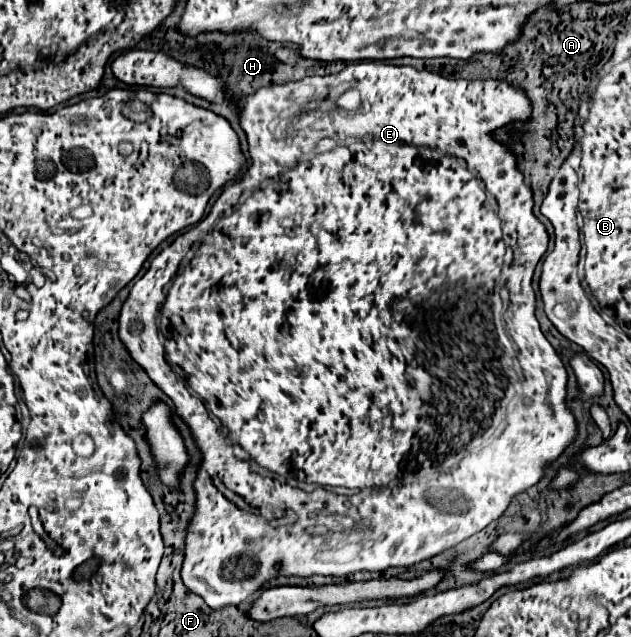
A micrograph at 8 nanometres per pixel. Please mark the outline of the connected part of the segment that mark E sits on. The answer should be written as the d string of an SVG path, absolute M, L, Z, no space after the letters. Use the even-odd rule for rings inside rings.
M355 63L355 65L343 69L341 73L335 73L335 75L305 77L305 79L295 81L295 83L283 83L283 85L261 87L261 89L257 89L257 91L251 93L251 95L239 97L239 105L235 105L235 107L237 107L237 113L239 113L241 129L243 129L245 135L247 135L247 145L249 145L249 155L251 155L249 167L245 169L245 173L241 175L239 181L235 181L233 185L225 185L225 187L223 187L223 193L219 195L219 199L217 199L215 205L211 207L211 213L209 213L205 219L201 219L201 221L199 221L195 227L191 227L187 233L183 233L183 235L179 235L175 241L171 241L171 243L151 261L147 273L131 285L129 295L127 295L127 299L125 299L125 303L123 303L123 309L121 309L121 317L119 317L119 339L123 341L123 345L125 345L125 349L129 351L131 359L133 359L141 369L145 369L145 373L149 375L149 379L173 401L173 411L175 411L175 415L179 415L179 417L185 421L185 425L189 427L191 437L193 437L197 449L201 451L201 465L199 465L199 469L197 469L197 479L193 481L193 489L195 489L195 495L197 495L197 503L195 503L195 513L193 513L193 517L191 517L191 523L187 525L187 535L185 535L185 559L183 559L183 567L181 567L181 579L183 579L185 587L187 587L189 591L201 595L203 601L205 601L211 609L221 609L221 607L227 607L227 605L239 605L239 603L243 603L247 597L251 597L265 581L269 581L269 579L273 579L273 577L279 577L279 575L285 575L285 577L289 577L289 575L299 575L299 577L309 577L309 575L335 575L335 577L343 577L343 575L357 573L357 571L383 571L383 569L387 569L387 567L411 567L411 565L415 565L415 563L419 563L419 561L423 561L423 559L431 559L431 557L443 553L445 549L455 547L455 545L461 543L463 539L475 535L477 531L485 529L491 521L499 519L499 517L507 511L507 507L511 505L511 499L513 499L515 495L527 491L529 487L537 485L537 483L545 477L545 467L547 467L549 463L557 461L557 459L561 457L561 453L577 439L577 421L575 421L575 415L571 413L571 409L567 407L567 379L569 379L569 377L567 377L567 369L565 369L565 365L561 363L559 355L555 353L553 345L545 339L545 335L543 335L543 331L541 331L541 327L539 327L539 321L535 319L535 291L533 291L533 287L531 287L531 277L533 277L533 271L535 271L539 259L541 259L543 253L547 251L549 235L547 235L543 223L533 215L531 187L525 185L525 179L523 179L523 173L521 173L519 167L517 167L515 155L507 149L505 143L501 143L499 139L493 137L493 133L495 133L497 129L501 129L501 127L513 125L513 123L517 123L517 121L527 123L527 121L531 119L531 101L529 101L529 97L525 95L523 89L513 87L513 85L501 81L501 79L447 79L447 77L437 75L437 73L431 73L431 71L417 71L417 69L407 67L407 65L397 67L397 65L387 65L387 63ZM311 99L321 99L321 117L325 119L325 127L331 125L331 123L335 123L335 131L341 129L339 139L333 140L341 141L348 137L354 137L356 139L363 139L363 141L355 141L355 143L351 143L351 145L339 145L339 147L333 147L331 151L317 153L317 155L313 155L311 159L303 161L303 155L307 153L307 129L311 129L311 127L303 127L303 131L299 131L299 119L305 119L305 113L301 113L301 107L303 107L303 103L311 103ZM350 104L360 106L360 109L358 111L348 110L352 109L351 106L353 105ZM505 257L511 259L511 275L507 281L507 289L510 297L510 304L508 307L509 315L504 316L505 321L503 321L503 319L497 321L495 309L497 309L497 311L501 309L501 299L499 299L499 275L501 275L501 267L503 267L503 263L505 263L505 261L503 261ZM159 311L161 311L161 333L163 333L163 339L165 339L165 347L163 347L163 339L161 339L161 333L159 333L159 327L157 327L157 319L155 319L155 317L159 315ZM453 311L457 311L457 317L459 317L459 329L455 329L455 331L449 329L449 321L447 321L447 315L449 315L449 319L451 319L451 313L453 313ZM467 315L473 315L473 323L477 323L477 327L473 327L471 335L467 335ZM511 338L517 343L517 347L519 347L519 363L521 363L523 377L525 377L525 379L523 379L523 407L515 407L509 415L506 414L504 416L499 407L501 407L501 401L507 397L505 391L513 385L513 367L511 367L511 359L517 357L517 355L515 355L515 345L513 345ZM175 373L177 373L181 379L185 379L187 387L189 387L197 397L201 397L201 401L207 405L207 409L221 421L221 425L229 431L229 439L231 439L235 445L243 447L243 449L249 453L249 457L251 457L255 463L259 463L261 467L273 469L273 473L285 475L285 479L291 479L291 477L293 477L293 479L305 481L305 483L311 481L311 483L315 483L315 485L319 485L319 487L349 487L349 489L381 487L379 493L385 493L385 507L383 507L383 505L381 505L379 509L375 507L375 511L373 511L373 513L367 513L367 515L365 515L365 513L361 515L359 509L355 507L355 509L341 509L341 511L343 511L343 517L337 517L337 515L335 515L335 517L323 517L323 521L329 521L329 519L333 521L331 525L325 525L331 533L333 533L333 531L341 531L343 535L347 535L347 533L353 533L353 531L365 531L365 529L369 529L369 531L371 531L369 537L365 535L365 537L361 539L363 549L361 549L353 559L343 561L343 563L337 563L337 561L319 561L317 555L319 555L319 551L323 551L323 549L327 547L329 535L323 537L325 543L317 543L317 535L311 535L311 533L307 531L307 527L313 527L313 517L305 517L303 525L295 525L295 527L277 527L277 529L275 529L275 527L267 527L267 525L271 525L269 521L283 517L285 509L289 509L289 507L293 509L293 507L295 507L295 505L293 505L295 501L291 501L291 497L289 497L289 485L277 487L277 485L279 485L277 481L259 477L257 473L251 471L249 463L235 459L235 455L233 455L233 443L231 443L227 437L221 435L217 423L213 421L213 417L209 415L209 411L205 409L205 405L199 403L199 399L195 399L195 395L191 395L191 391L179 381L179 377L177 377ZM405 467L409 469L409 483L399 481L399 473L405 471ZM219 485L223 485L223 487L227 487L229 491L233 491L235 495L239 495L239 497L247 503L247 509L239 509L235 503L231 503L231 501L219 491Z

